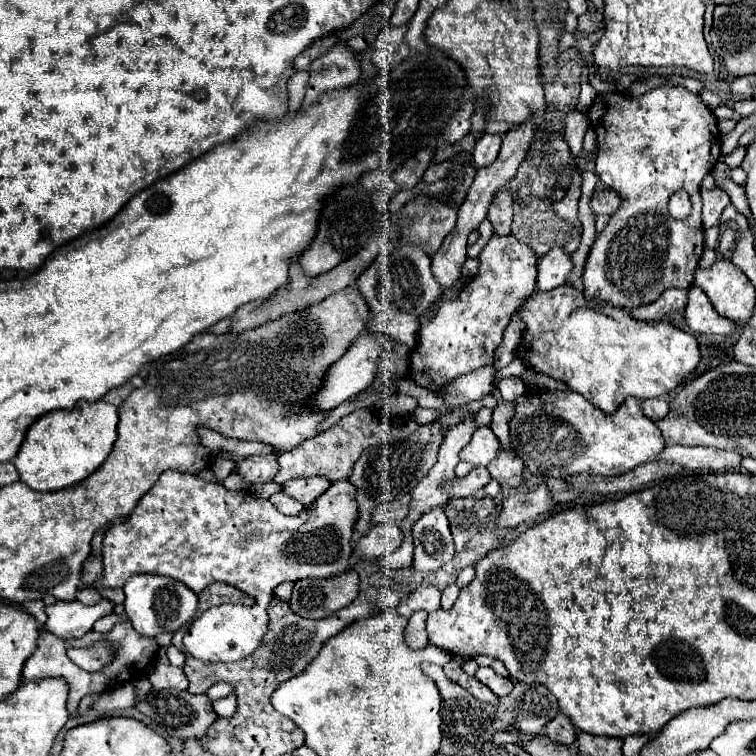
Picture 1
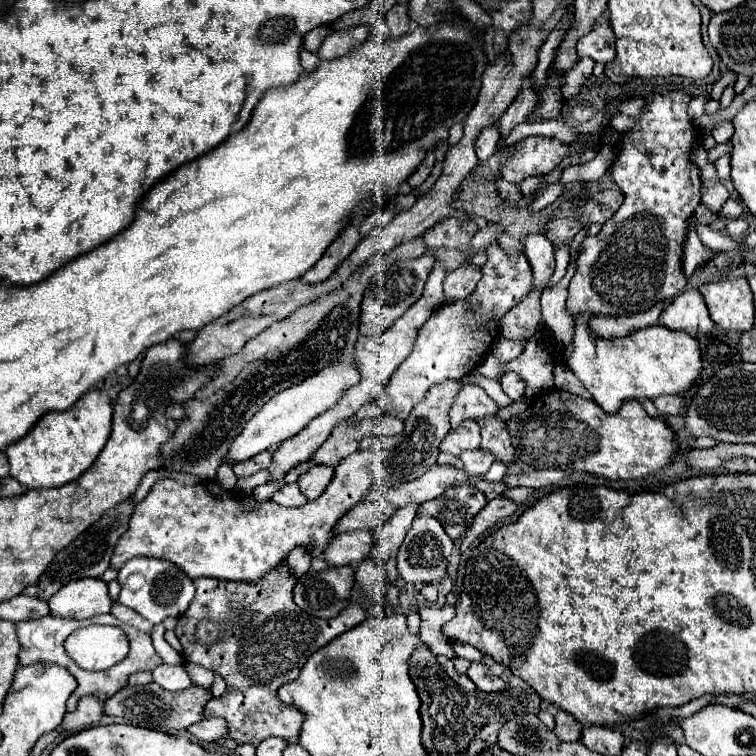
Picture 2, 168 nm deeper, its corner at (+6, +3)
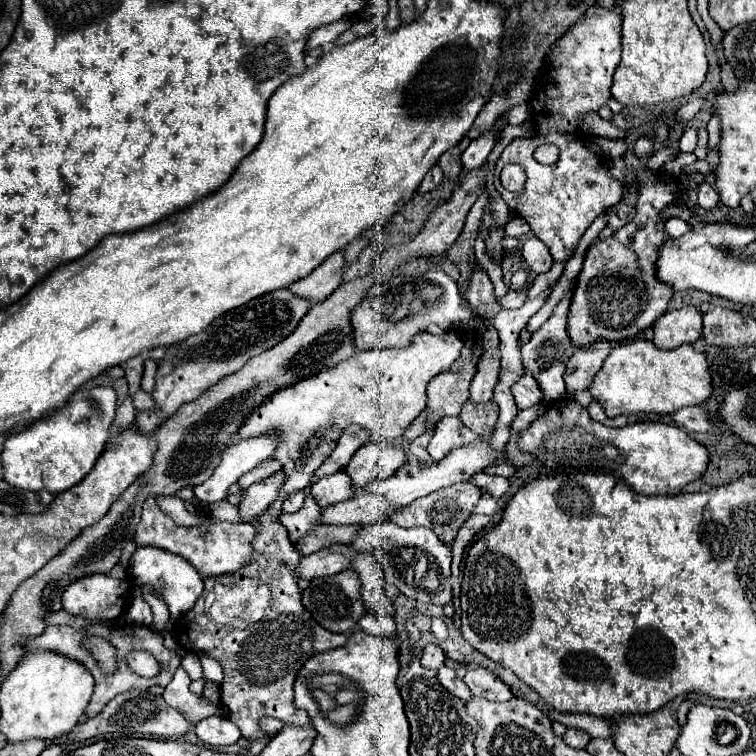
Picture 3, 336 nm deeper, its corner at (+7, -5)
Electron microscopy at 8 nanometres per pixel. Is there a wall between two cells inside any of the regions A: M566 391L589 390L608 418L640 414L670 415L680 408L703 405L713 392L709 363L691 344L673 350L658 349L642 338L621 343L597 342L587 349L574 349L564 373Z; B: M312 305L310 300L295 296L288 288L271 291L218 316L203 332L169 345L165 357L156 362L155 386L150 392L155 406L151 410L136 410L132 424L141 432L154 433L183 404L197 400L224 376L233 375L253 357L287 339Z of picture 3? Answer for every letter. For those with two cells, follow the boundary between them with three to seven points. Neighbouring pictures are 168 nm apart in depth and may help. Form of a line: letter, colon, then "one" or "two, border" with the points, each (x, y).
A: two, border (624, 342), (615, 346), (606, 355), (600, 369), (593, 376), (588, 389)
B: one

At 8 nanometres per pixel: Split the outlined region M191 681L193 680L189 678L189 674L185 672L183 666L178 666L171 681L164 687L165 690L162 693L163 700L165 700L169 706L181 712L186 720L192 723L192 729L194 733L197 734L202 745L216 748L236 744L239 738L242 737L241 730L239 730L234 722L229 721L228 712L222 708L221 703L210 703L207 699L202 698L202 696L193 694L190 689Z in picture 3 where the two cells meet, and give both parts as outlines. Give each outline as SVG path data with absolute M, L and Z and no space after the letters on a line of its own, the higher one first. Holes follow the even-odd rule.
M178 666L171 681L164 687L163 700L181 712L192 725L208 717L228 717L228 712L222 708L221 703L210 703L202 696L193 694L190 689L191 681L193 680L189 678L183 666Z
M213 716L200 720L198 724L193 725L192 729L201 744L210 748L236 744L242 737L238 726L224 716Z

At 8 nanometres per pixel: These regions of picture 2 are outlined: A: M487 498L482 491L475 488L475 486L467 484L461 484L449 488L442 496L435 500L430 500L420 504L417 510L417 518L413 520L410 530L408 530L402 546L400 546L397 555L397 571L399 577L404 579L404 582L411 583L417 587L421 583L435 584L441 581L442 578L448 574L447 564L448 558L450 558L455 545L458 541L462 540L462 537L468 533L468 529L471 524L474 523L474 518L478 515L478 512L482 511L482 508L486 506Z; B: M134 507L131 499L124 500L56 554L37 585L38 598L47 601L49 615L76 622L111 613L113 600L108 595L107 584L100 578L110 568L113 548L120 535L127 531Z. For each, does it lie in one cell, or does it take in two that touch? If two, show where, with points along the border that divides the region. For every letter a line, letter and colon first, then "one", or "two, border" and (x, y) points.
A: two, border (417, 515), (431, 515), (442, 526), (445, 533), (456, 542)
B: two, border (99, 579), (97, 577), (73, 579), (62, 585), (46, 600)

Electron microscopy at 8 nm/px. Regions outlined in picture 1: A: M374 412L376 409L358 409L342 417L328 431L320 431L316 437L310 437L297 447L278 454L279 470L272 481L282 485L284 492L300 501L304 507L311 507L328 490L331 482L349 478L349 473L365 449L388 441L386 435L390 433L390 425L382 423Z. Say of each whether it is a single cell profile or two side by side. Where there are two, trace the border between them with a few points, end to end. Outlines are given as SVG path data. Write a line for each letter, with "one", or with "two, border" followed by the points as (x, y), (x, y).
A: two, border (330, 482), (320, 475), (312, 475), (290, 478), (282, 485)

